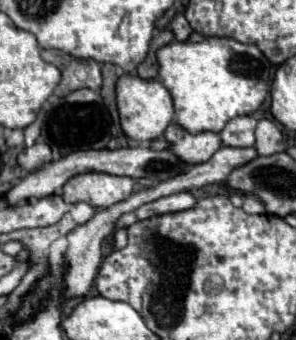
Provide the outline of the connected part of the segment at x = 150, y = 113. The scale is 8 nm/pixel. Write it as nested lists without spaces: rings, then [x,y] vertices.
[[[118,78],[116,86],[116,102],[120,112],[120,126],[124,134],[138,142],[156,140],[166,132],[174,118],[174,104],[172,96],[160,80],[142,80],[142,78]]]

